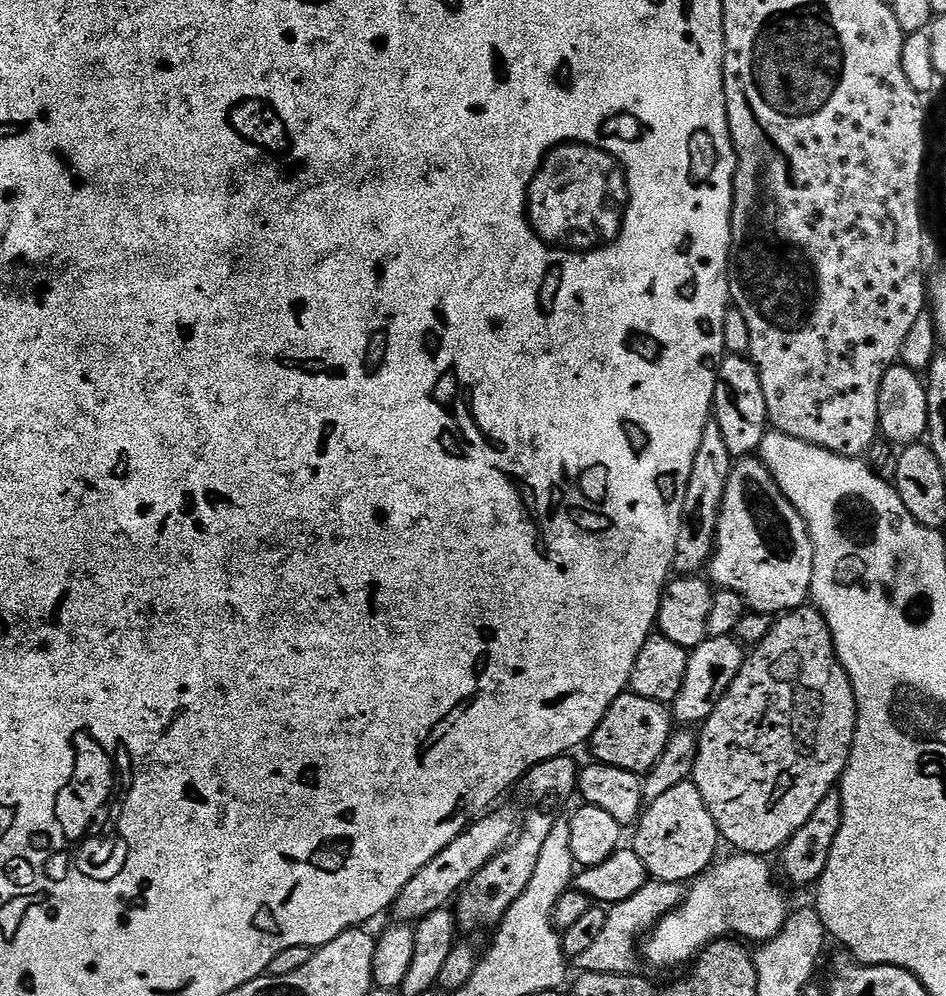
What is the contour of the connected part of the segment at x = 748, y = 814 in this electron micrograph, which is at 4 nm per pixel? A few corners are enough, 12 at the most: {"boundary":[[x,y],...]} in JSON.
{"boundary":[[783,613],[704,721],[723,843],[779,853],[839,785],[854,686]]}

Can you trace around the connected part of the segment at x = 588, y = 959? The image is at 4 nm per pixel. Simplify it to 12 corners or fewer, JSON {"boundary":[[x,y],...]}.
{"boundary":[[648,884],[607,909],[574,957],[580,972],[632,972],[638,945],[683,902],[684,884]]}

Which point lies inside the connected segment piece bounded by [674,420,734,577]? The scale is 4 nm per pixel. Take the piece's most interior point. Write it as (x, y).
(713, 464)

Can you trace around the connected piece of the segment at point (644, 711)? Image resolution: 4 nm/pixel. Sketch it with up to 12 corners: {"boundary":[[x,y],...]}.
{"boundary":[[631,690],[612,703],[590,749],[647,774],[674,731],[669,705]]}

